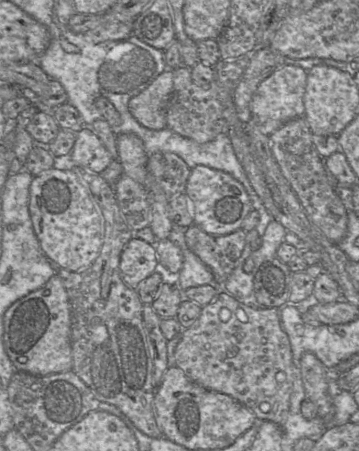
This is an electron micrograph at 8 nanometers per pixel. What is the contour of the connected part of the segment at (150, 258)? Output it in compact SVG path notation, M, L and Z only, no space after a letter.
M134 237L125 246L120 258L120 272L123 281L132 289L156 272L159 264L156 245Z

